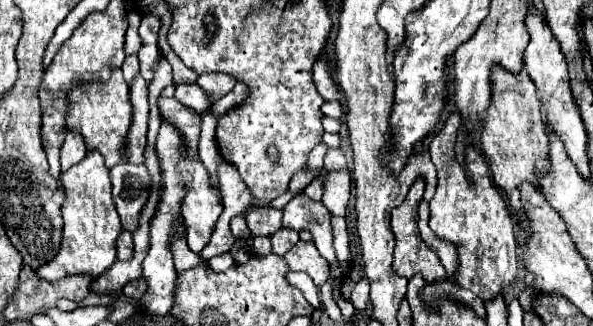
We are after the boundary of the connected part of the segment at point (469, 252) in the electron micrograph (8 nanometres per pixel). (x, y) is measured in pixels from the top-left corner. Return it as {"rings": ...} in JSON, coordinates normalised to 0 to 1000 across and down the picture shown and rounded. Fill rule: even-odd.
{"rings":[[[761,353],[750,390],[727,426],[723,475],[737,518],[737,586],[723,617],[723,696],[734,721],[754,745],[771,758],[771,831],[767,868],[798,893],[815,923],[835,917],[855,874],[865,868],[872,844],[872,782],[868,782],[868,721],[865,721],[865,672],[858,660],[855,623],[848,617],[841,580],[831,567],[821,500],[798,475],[784,512],[767,482],[767,426],[774,396],[774,359]]]}

